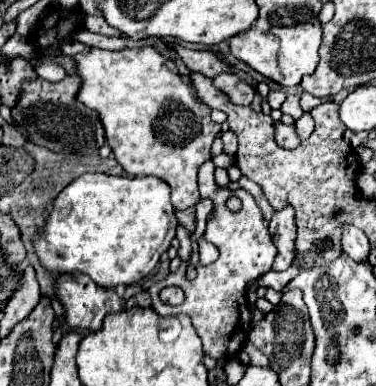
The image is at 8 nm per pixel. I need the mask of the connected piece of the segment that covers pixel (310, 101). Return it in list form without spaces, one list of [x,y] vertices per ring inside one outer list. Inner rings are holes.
[[[303,92],[300,98],[300,104],[304,112],[310,112],[314,107],[320,105],[320,103],[324,103],[327,101],[326,98],[317,98],[309,93]]]

